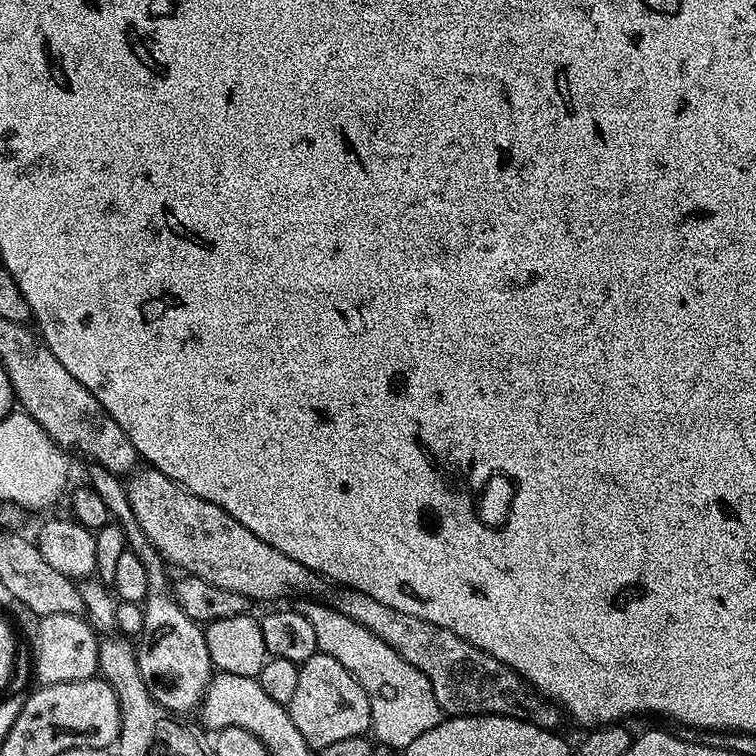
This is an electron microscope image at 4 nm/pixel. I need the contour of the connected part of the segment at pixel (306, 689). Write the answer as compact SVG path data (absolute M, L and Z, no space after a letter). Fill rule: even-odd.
M321 651L300 665L298 687L286 707L294 726L298 726L302 738L306 738L309 748L313 750L330 746L330 742L342 742L342 738L363 736L372 726L366 690L362 690L354 674L350 674L338 658Z

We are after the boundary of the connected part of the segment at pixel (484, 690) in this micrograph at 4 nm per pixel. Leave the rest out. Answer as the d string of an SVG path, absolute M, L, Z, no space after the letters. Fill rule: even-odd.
M333 587L330 606L338 614L346 614L354 622L366 626L370 634L382 638L410 666L414 666L430 682L434 698L438 698L441 713L448 716L513 716L530 722L539 728L559 729L562 712L547 696L540 695L529 686L510 666L498 662L478 646L470 646L458 634L426 622L426 618L414 618L414 614L402 614L378 598L370 598L357 588Z

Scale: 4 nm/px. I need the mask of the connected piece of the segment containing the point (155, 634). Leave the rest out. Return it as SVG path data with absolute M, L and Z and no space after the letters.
M91 461L86 472L89 487L102 498L109 517L125 534L127 549L136 554L146 571L147 596L142 605L143 630L138 638L136 661L139 672L146 682L156 703L174 714L188 714L199 705L214 675L212 659L206 647L204 628L181 608L172 593L172 582L168 580L169 567L164 556L146 538L134 512L130 507L127 487L110 470L100 463Z

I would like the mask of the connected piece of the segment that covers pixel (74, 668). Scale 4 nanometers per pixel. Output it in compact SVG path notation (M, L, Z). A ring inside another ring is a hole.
M50 614L39 617L36 628L36 645L32 648L32 660L36 663L36 676L41 685L65 684L79 680L91 680L97 675L100 663L98 633L84 616Z

